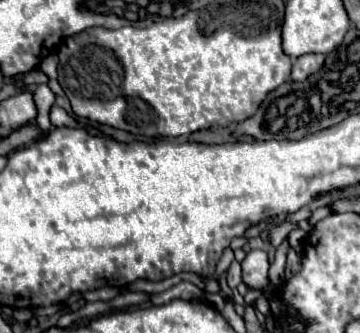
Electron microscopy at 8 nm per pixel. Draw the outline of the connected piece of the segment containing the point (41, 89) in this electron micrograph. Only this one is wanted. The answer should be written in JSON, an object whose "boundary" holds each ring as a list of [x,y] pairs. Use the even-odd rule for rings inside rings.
{"boundary":[[[39,84],[33,90],[33,102],[37,106],[37,124],[43,128],[44,136],[47,136],[52,127],[49,122],[49,108],[55,102],[55,94],[49,90],[47,84]]]}

